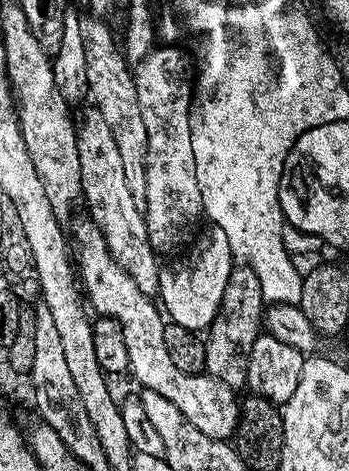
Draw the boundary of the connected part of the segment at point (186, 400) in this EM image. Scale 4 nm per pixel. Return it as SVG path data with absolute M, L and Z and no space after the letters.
M91 220L77 222L71 232L71 242L78 246L75 266L79 271L79 282L83 287L84 297L88 305L98 311L98 315L112 315L122 326L122 336L129 357L130 375L137 377L138 387L159 392L159 396L167 396L187 416L199 432L207 432L207 436L229 440L237 433L237 423L241 418L239 398L233 394L234 387L223 384L210 374L188 374L179 372L167 352L165 343L166 319L159 309L158 303L150 295L139 292L139 286L131 280L131 276L111 256L105 247L105 237L100 228Z

